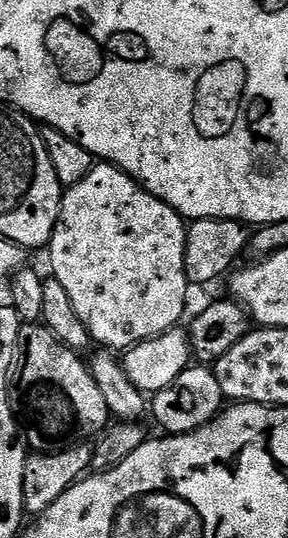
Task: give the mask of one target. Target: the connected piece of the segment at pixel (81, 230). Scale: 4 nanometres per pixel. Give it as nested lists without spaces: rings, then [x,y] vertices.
[[[94,163],[91,174],[62,195],[61,213],[47,247],[49,264],[53,267],[51,276],[67,290],[75,314],[79,314],[90,337],[96,343],[98,340],[102,349],[131,350],[136,344],[164,336],[178,327],[191,291],[183,266],[186,227],[186,221],[174,208],[155,198],[113,164]]]

